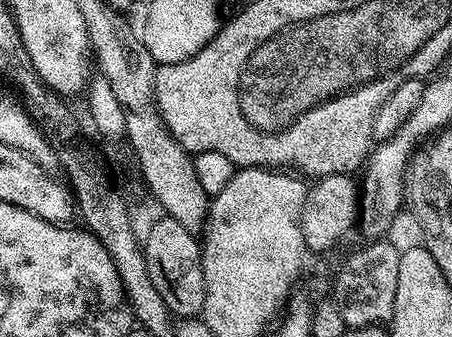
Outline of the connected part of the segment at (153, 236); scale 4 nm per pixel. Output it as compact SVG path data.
M168 217L160 218L155 220L150 225L149 232L143 235L143 248L150 279L173 317L200 316L205 309L205 278L201 260L201 243L198 236L181 225L179 221Z

